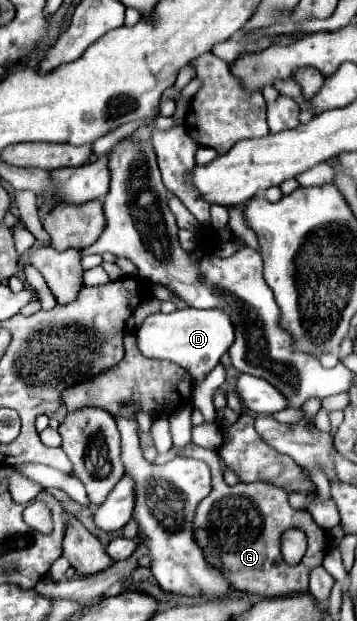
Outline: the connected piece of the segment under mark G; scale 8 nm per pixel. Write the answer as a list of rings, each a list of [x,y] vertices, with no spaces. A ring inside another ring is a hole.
[[[190,443],[190,447],[186,447],[182,453],[192,459],[202,459],[212,471],[212,491],[200,501],[194,517],[194,539],[204,551],[206,559],[212,565],[222,567],[222,573],[228,577],[236,591],[268,599],[308,593],[310,571],[322,563],[330,547],[328,531],[318,527],[310,513],[292,509],[288,505],[288,493],[282,489],[270,487],[268,483],[228,487],[222,479],[224,465],[216,451]],[[290,527],[300,527],[308,535],[308,551],[298,565],[288,565],[280,553],[280,537]]]

